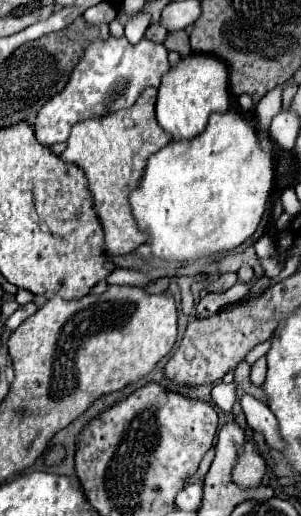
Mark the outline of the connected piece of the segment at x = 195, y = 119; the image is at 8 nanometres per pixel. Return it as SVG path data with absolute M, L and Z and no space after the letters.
M191 55L181 59L163 79L157 93L157 123L171 135L171 141L191 141L207 127L211 113L229 111L227 65L211 55Z

